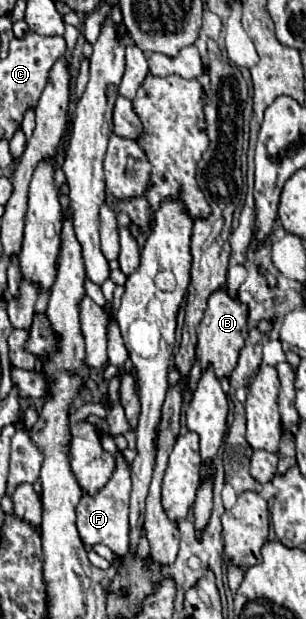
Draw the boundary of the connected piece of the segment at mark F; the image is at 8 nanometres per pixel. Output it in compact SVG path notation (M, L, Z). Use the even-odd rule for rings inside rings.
M112 435L102 437L102 443L108 443L108 453L112 453L116 457L116 469L114 469L114 475L110 477L110 481L106 483L106 487L100 493L96 493L94 497L82 495L82 499L76 507L78 533L82 537L82 543L86 543L86 545L102 543L102 545L110 547L116 553L116 557L126 557L126 553L128 553L128 533L130 533L130 527L128 527L128 497L130 497L130 491L132 491L132 479L130 479L132 467L124 459L124 455L118 449L118 445L114 443Z

